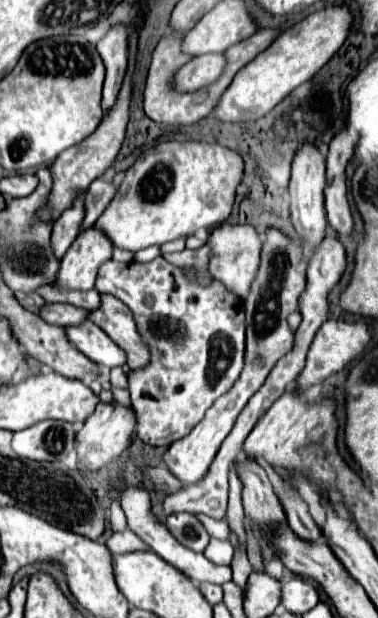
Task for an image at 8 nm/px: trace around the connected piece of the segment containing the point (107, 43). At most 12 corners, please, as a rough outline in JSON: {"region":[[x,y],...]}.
{"region":[[126,27],[98,43],[106,67],[102,111],[116,103],[126,75]]}

